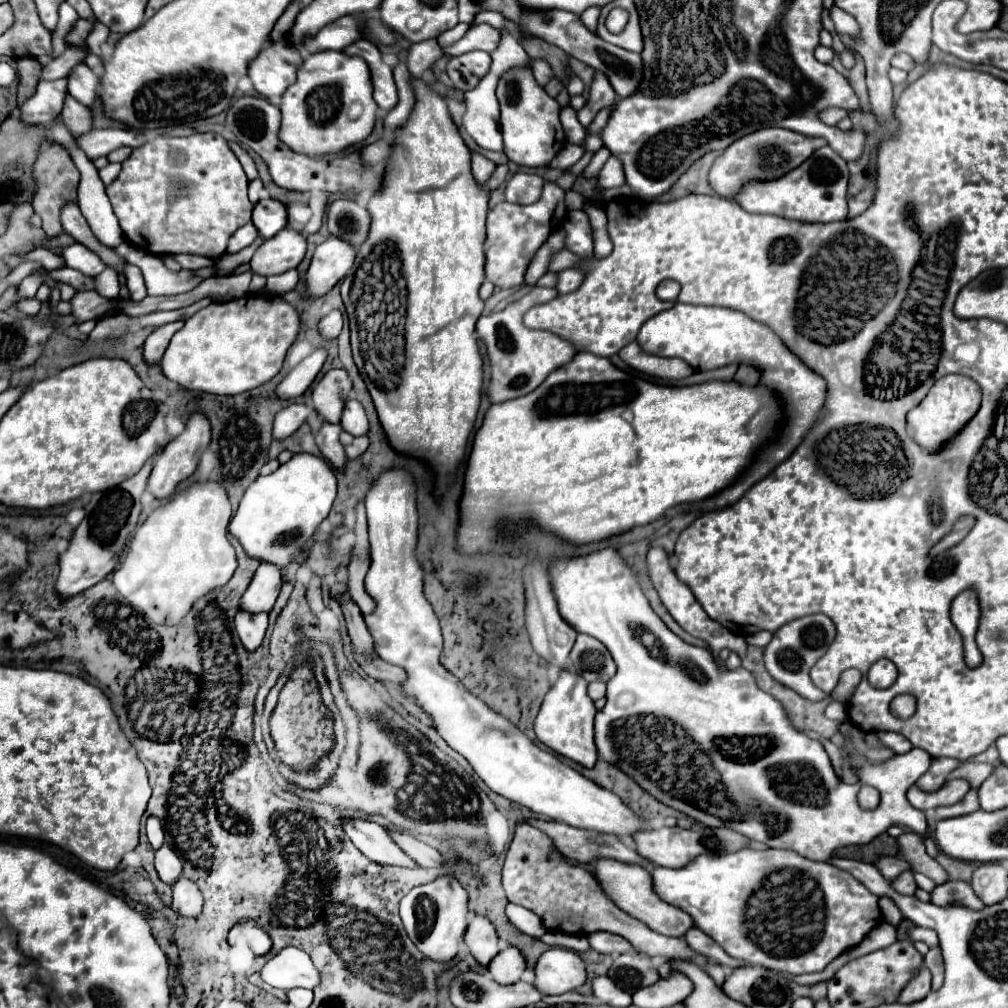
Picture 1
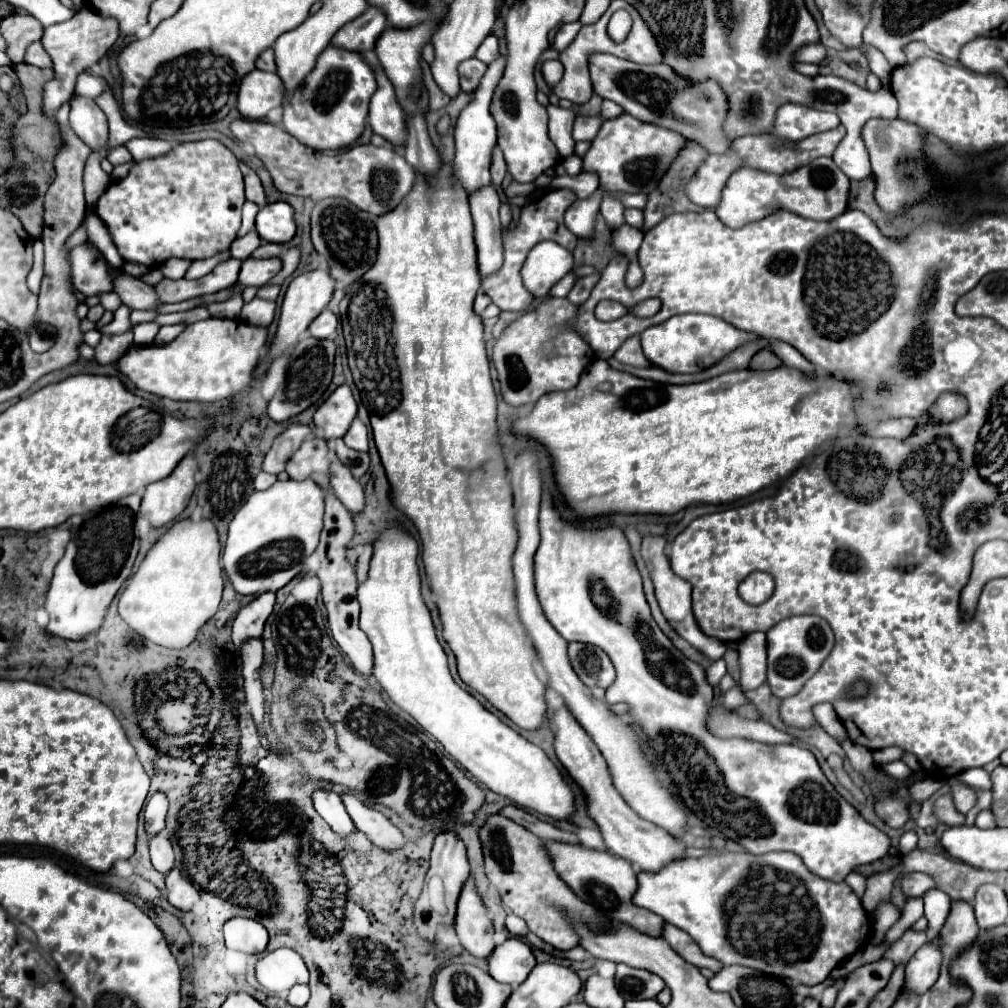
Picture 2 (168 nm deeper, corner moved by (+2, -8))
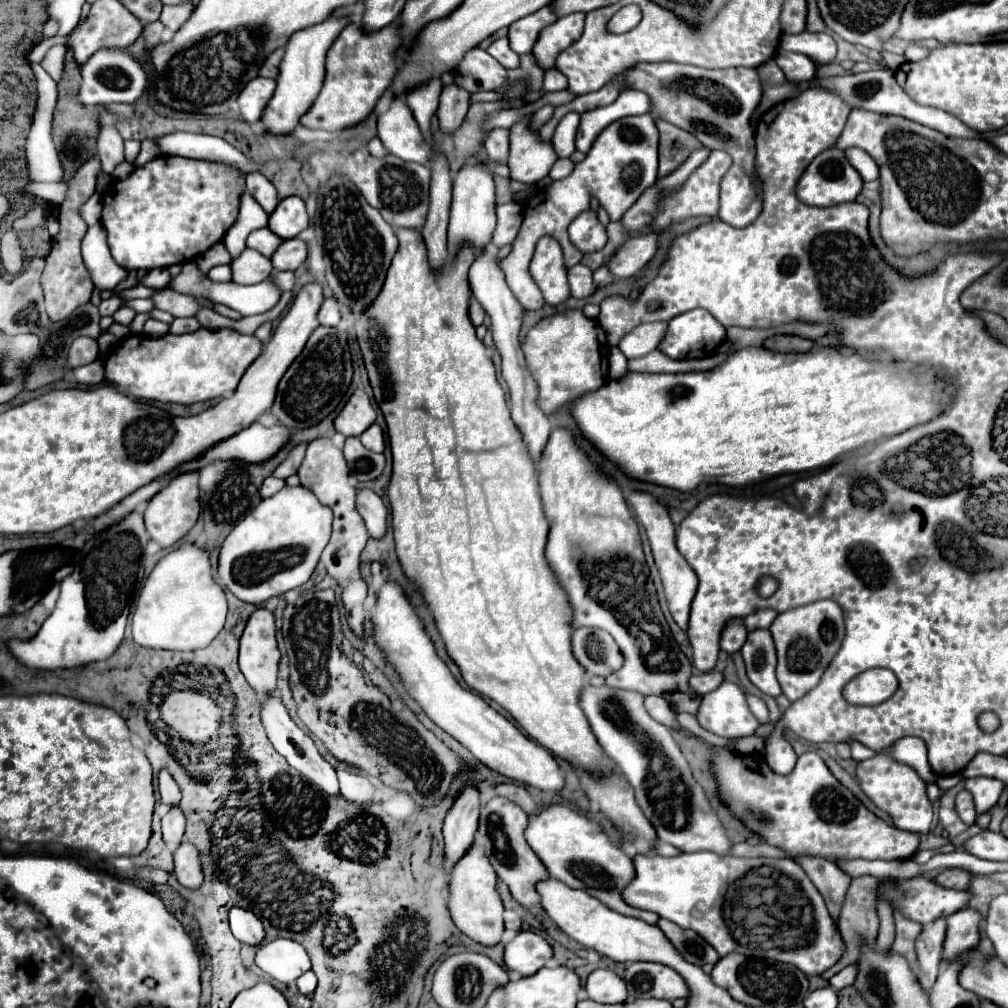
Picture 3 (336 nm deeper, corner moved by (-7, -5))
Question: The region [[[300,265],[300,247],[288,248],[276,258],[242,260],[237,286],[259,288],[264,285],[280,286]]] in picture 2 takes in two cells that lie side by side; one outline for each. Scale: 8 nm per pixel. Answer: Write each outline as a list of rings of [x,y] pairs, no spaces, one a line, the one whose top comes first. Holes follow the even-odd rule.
[[[293,247],[285,250],[283,255],[281,255],[281,261],[282,267],[280,273],[277,273],[277,275],[268,282],[268,285],[280,286],[288,276],[293,274],[298,268],[298,265],[300,265],[300,247]]]
[[[281,256],[276,258],[242,260],[238,271],[237,286],[259,288],[268,285],[268,282],[280,273],[282,267]]]

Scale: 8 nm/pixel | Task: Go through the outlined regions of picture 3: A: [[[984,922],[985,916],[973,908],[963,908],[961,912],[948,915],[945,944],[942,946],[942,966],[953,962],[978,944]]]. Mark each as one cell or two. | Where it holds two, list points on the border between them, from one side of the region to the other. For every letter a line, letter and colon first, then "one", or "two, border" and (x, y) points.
A: one

